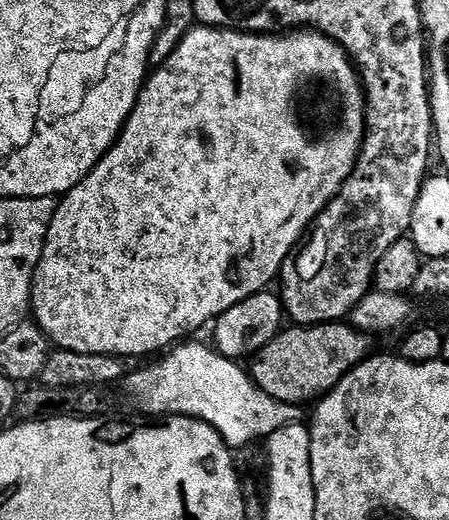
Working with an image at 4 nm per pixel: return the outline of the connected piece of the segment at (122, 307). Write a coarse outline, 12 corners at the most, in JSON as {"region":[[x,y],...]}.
{"region":[[196,25],[49,224],[52,347],[155,356],[278,279],[367,100]]}

